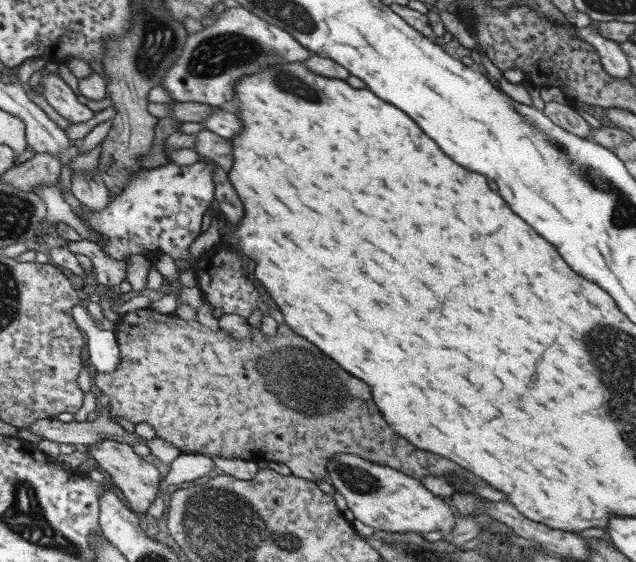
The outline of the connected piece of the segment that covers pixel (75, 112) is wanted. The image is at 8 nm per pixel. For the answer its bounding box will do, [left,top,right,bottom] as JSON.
[38,67,94,124]

